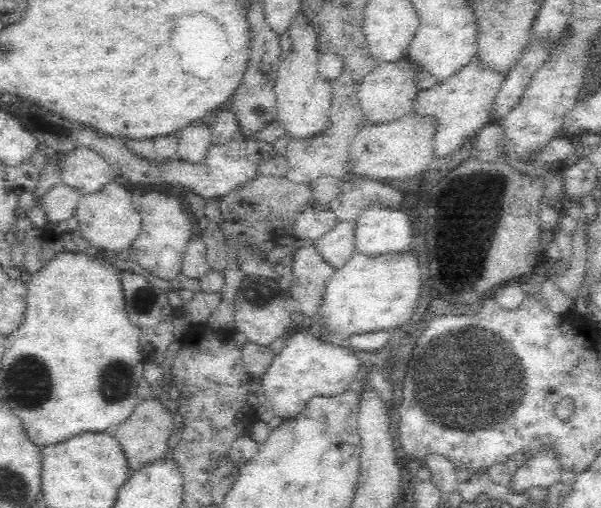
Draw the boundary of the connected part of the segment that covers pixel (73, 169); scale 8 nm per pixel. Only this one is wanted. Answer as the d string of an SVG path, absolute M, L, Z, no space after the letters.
M77 149L62 156L56 165L62 184L81 194L99 192L105 185L113 183L115 177L109 164L96 152L87 149Z

